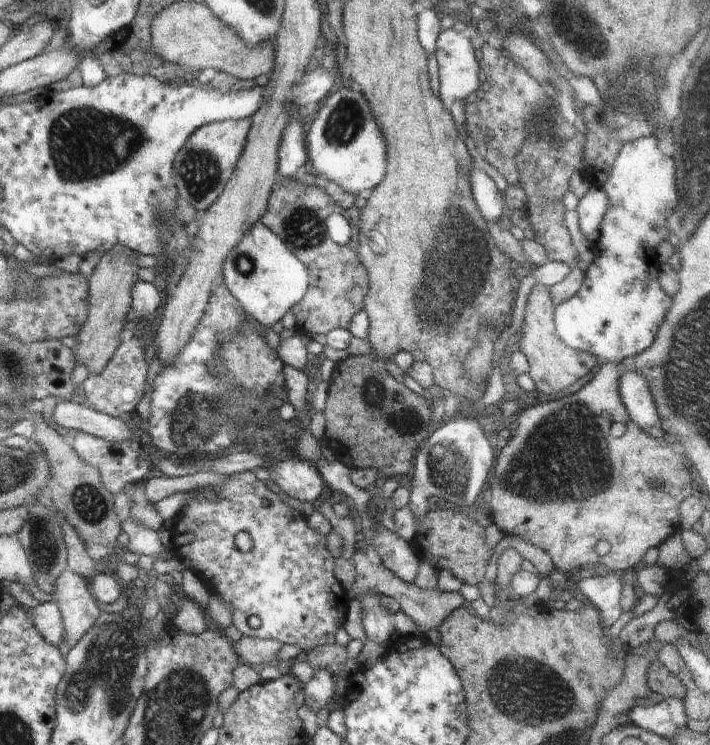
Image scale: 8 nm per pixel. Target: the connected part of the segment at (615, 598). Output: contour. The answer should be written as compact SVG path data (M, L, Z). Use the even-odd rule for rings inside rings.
M610 572L604 578L590 577L578 582L578 590L601 613L606 632L617 624L620 616L619 599L625 583L624 575L624 572Z

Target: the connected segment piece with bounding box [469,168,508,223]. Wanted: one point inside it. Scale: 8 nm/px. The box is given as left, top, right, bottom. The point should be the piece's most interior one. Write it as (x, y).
(489, 201)

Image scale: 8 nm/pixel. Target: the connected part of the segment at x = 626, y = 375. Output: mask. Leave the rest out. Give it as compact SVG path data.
M635 368L621 374L619 392L630 419L649 430L660 423L660 416L647 379Z

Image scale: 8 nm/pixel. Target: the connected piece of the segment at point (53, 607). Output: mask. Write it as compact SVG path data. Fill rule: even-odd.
M54 601L40 603L34 608L29 608L32 622L44 639L53 646L65 638L65 627L59 605Z

